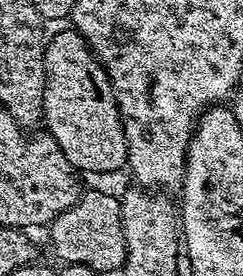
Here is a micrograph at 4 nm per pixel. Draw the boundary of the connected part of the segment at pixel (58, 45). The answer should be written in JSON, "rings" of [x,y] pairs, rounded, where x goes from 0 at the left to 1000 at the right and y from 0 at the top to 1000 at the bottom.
{"rings":[[[296,101],[251,109],[198,141],[185,174],[185,406],[177,417],[193,478],[259,536],[276,580],[321,623],[366,630],[449,630],[519,598],[531,540],[514,518],[514,467],[498,446],[498,409],[481,388],[481,351],[432,239],[383,196],[383,178],[350,156],[342,130]]]}

